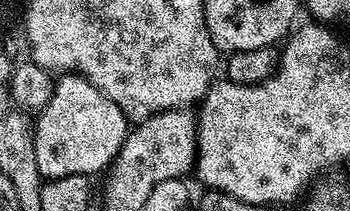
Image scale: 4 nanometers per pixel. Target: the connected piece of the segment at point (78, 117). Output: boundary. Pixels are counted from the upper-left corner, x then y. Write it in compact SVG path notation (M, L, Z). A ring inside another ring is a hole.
M64 74L53 83L50 102L39 112L34 120L34 158L38 158L38 170L41 177L53 180L54 178L66 178L70 174L82 174L89 178L95 177L95 172L103 173L111 165L112 160L118 154L122 142L128 137L130 121L127 116L82 76Z

